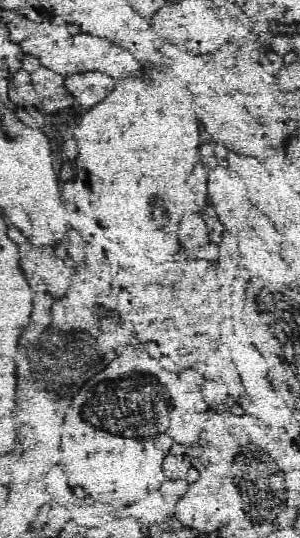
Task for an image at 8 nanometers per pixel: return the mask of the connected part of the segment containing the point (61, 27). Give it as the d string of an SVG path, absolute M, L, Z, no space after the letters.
M51 16L47 22L39 24L35 36L23 40L21 48L25 54L37 56L43 66L63 76L83 72L83 70L99 70L99 72L109 74L111 78L123 78L129 74L139 74L143 70L139 60L135 60L135 56L127 48L119 46L117 42L109 42L107 38L99 38L87 32L79 32L77 36L73 36L67 30L67 22L59 16Z

